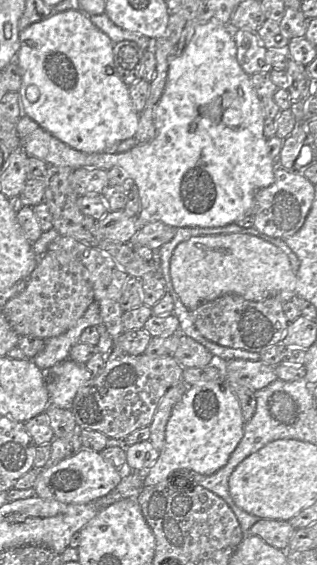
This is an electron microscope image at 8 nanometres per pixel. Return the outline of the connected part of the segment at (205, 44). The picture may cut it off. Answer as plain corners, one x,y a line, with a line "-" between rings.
207,22
196,27
193,37
190,39
180,56
178,56
169,67
167,82
162,97
155,110
155,138
143,144
138,144
131,150
124,153
115,153
116,147
109,149
108,152
84,153
73,149
67,144
61,142
37,122
26,115
22,115
16,124
17,134
20,140
20,147
26,152
28,157
36,157
47,165
70,167
72,169
105,169
121,167
125,169
133,179
134,186
137,188
141,200
141,212
139,218
144,223
160,221
174,228
182,227
223,227
235,223
235,221
245,212
250,211
255,194
262,188
270,186
275,181
275,168
278,165
268,153
267,139
263,134
263,113
260,105
260,98
256,94
251,83
250,76
247,75
237,61
237,47
232,35
226,28
227,24
220,22

